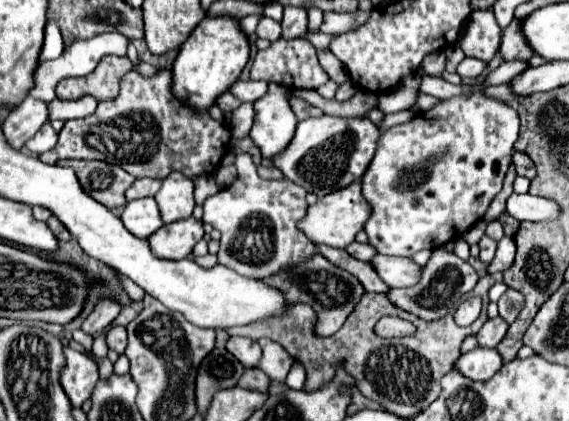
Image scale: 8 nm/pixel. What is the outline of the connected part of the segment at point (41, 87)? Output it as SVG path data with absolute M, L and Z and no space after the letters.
M112 32L112 34L98 34L90 40L74 40L62 56L58 56L56 60L46 60L46 62L40 62L38 64L38 70L36 70L36 86L34 90L30 90L30 96L32 98L42 98L44 102L52 102L56 98L54 94L54 88L60 80L64 78L78 78L78 76L86 76L90 74L96 64L100 62L102 56L106 54L116 54L116 56L126 56L126 44L128 44L128 38L118 34L118 32Z

